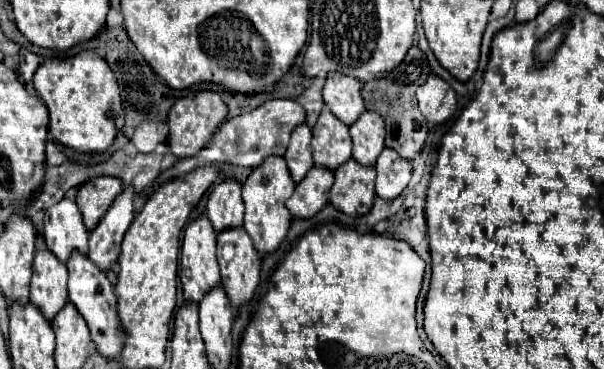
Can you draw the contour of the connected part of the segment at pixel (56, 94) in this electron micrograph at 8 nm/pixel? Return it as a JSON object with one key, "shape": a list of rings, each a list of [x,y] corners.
{"shape":[[[85,49],[85,51],[81,51],[73,57],[67,57],[67,59],[49,59],[49,61],[45,61],[35,71],[33,85],[35,85],[37,97],[41,97],[43,103],[47,105],[47,109],[49,109],[49,135],[55,141],[59,141],[67,147],[73,147],[73,149],[83,151],[83,153],[105,151],[111,145],[111,141],[115,139],[115,135],[121,131],[123,123],[125,123],[117,79],[113,75],[113,71],[109,69],[107,61],[91,49]]]}

